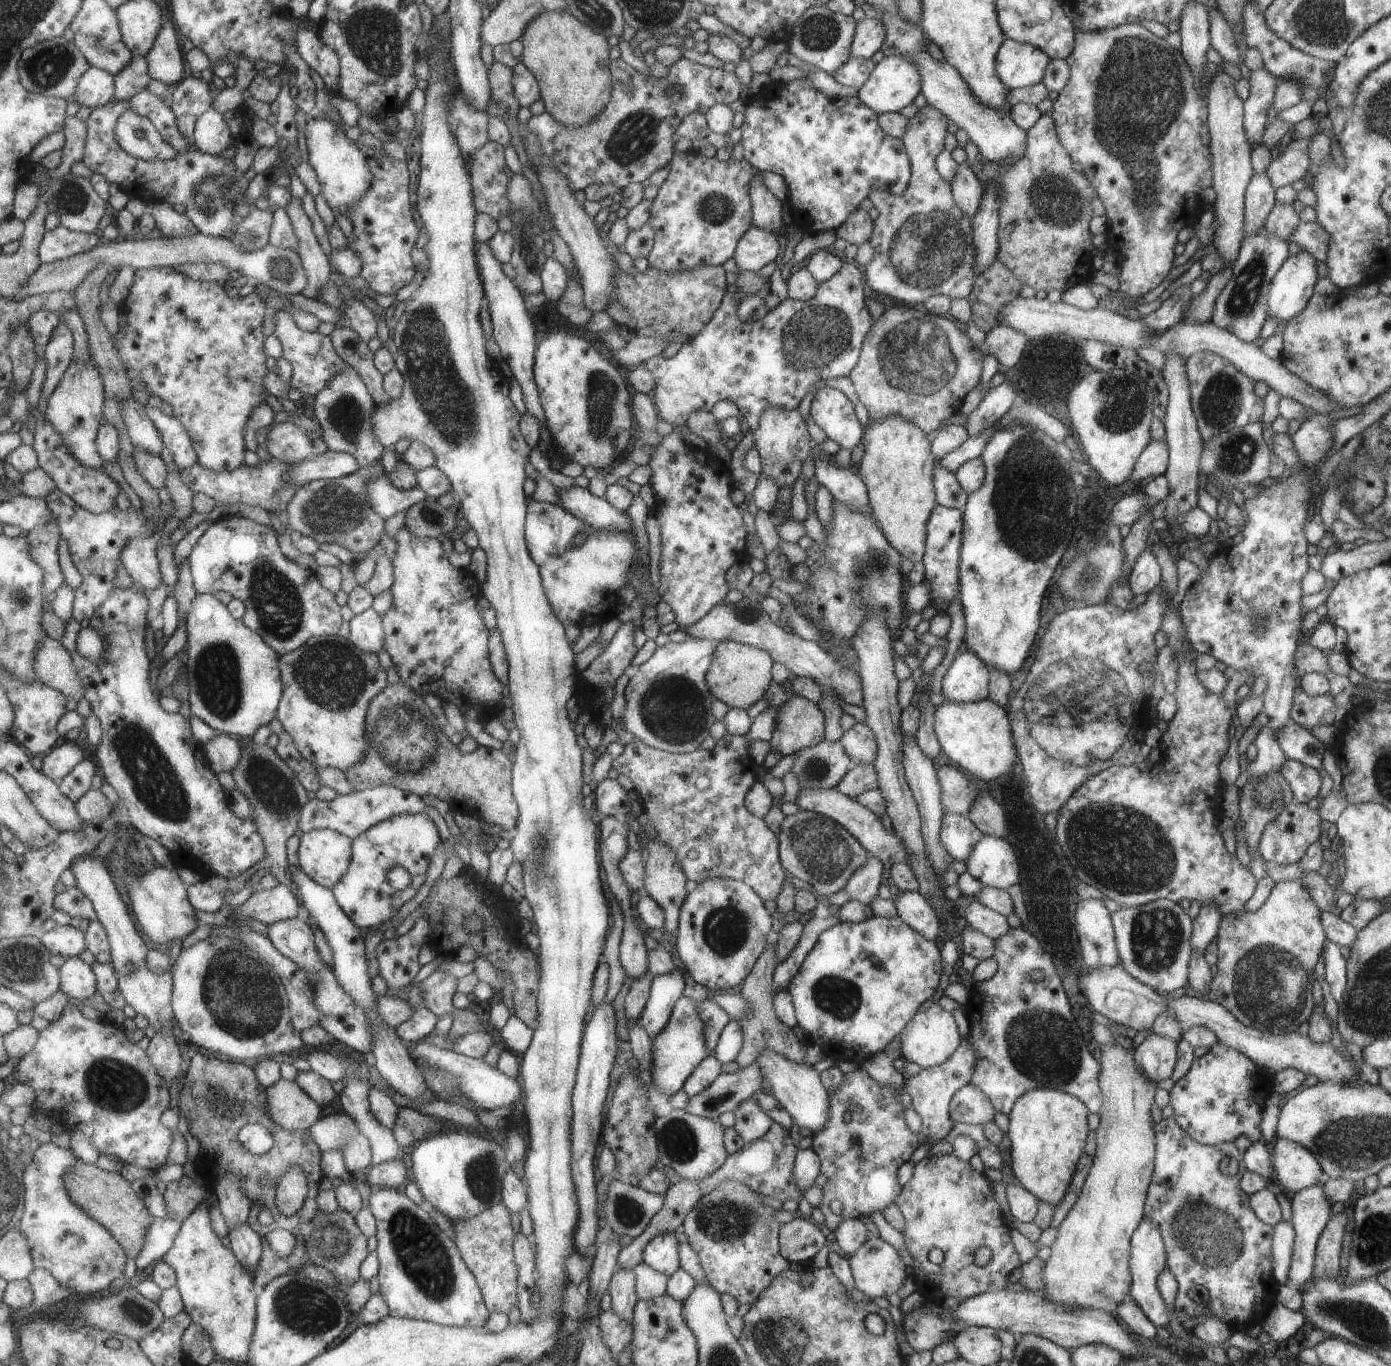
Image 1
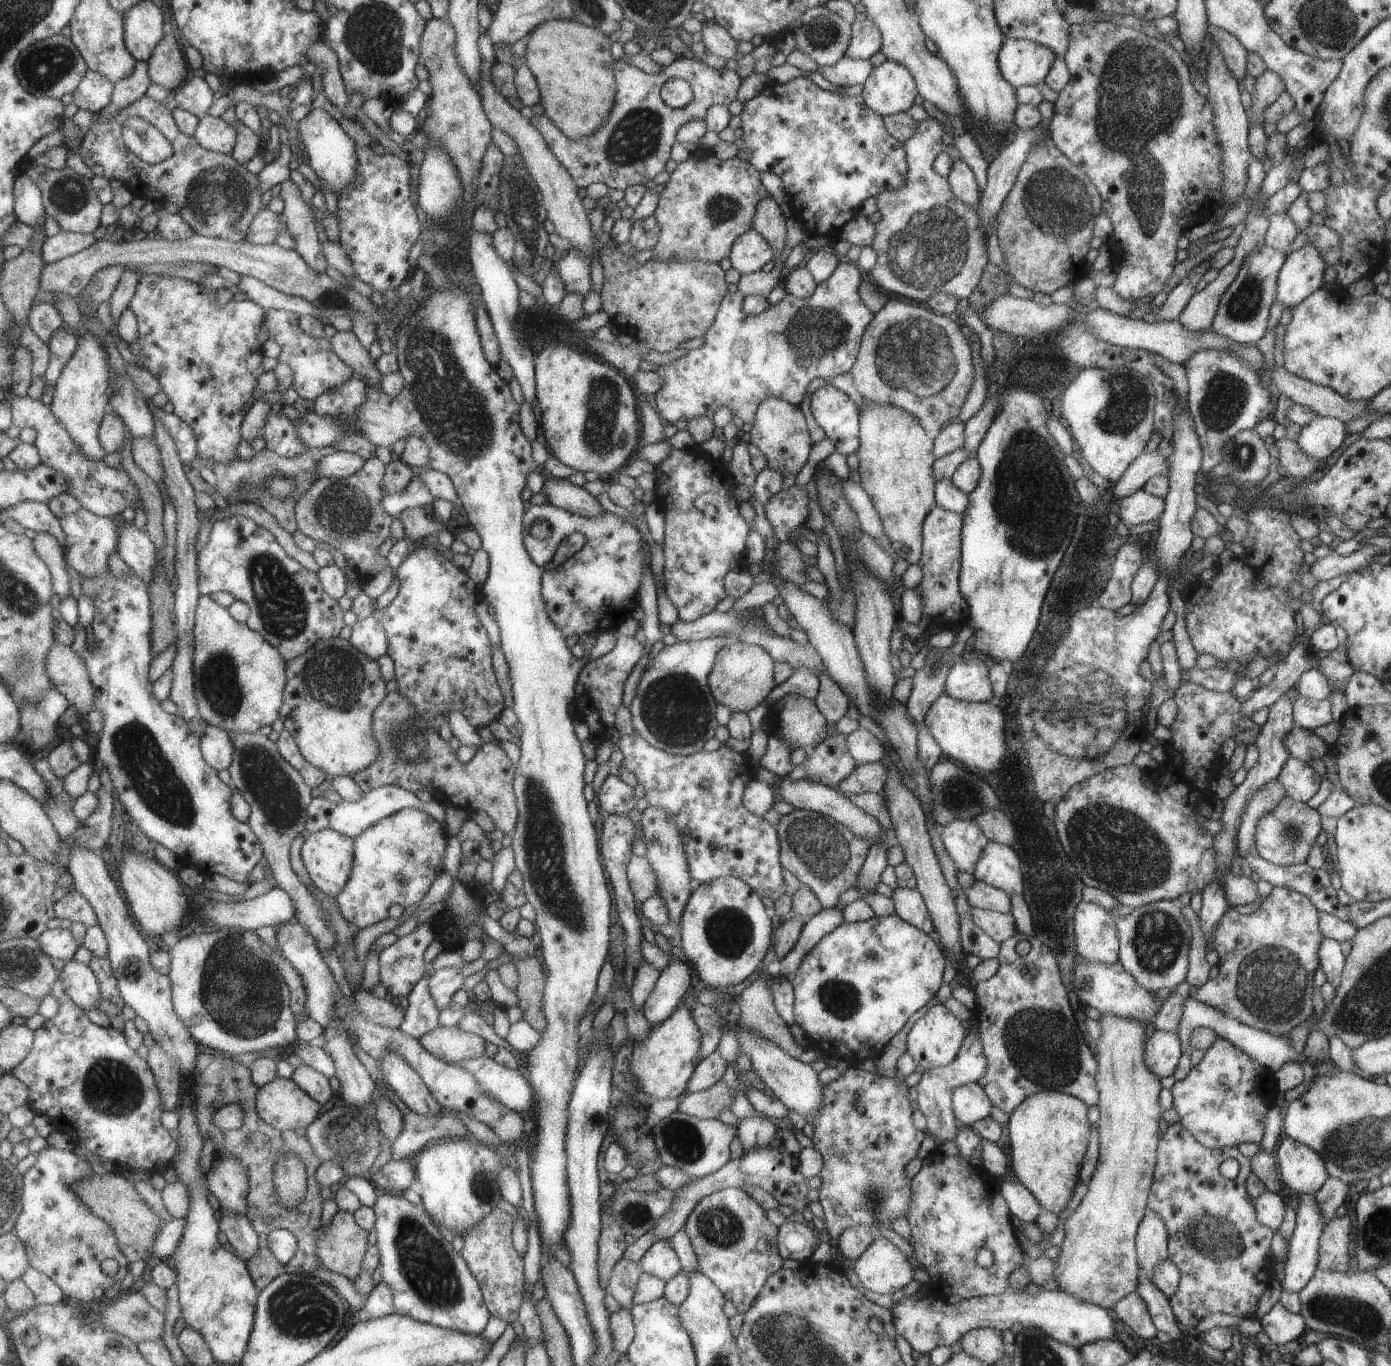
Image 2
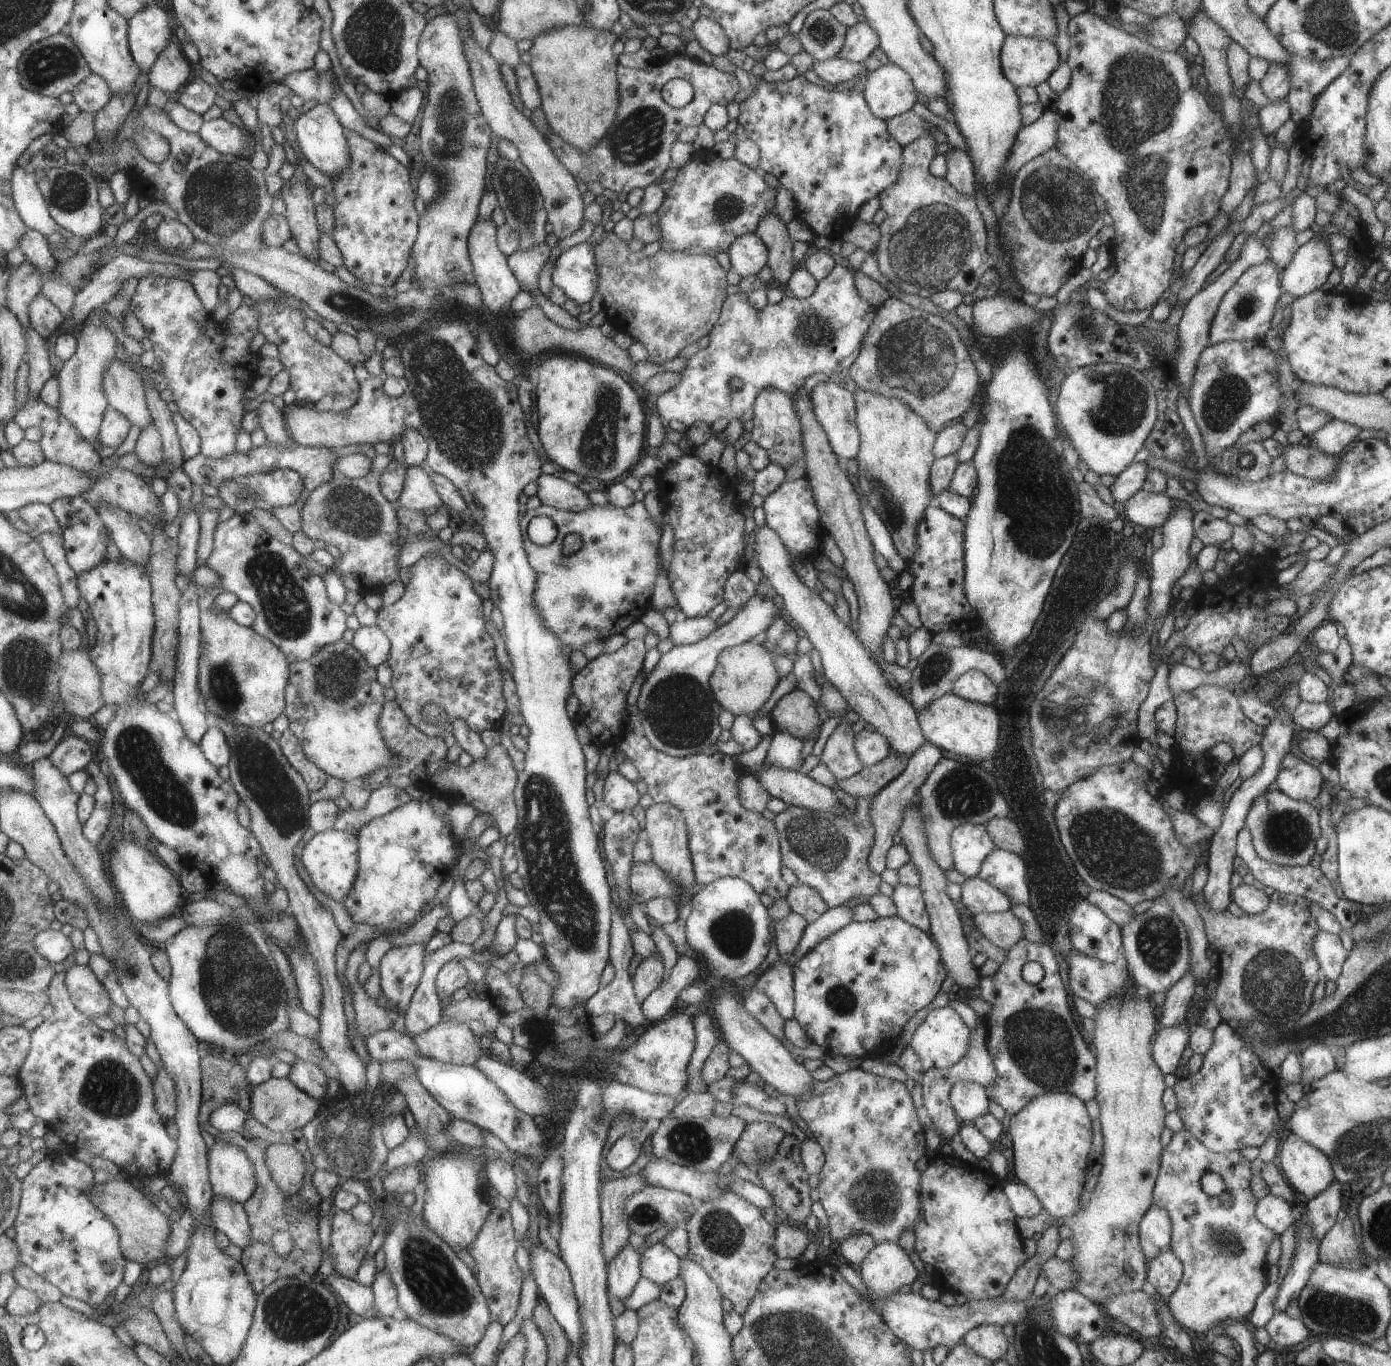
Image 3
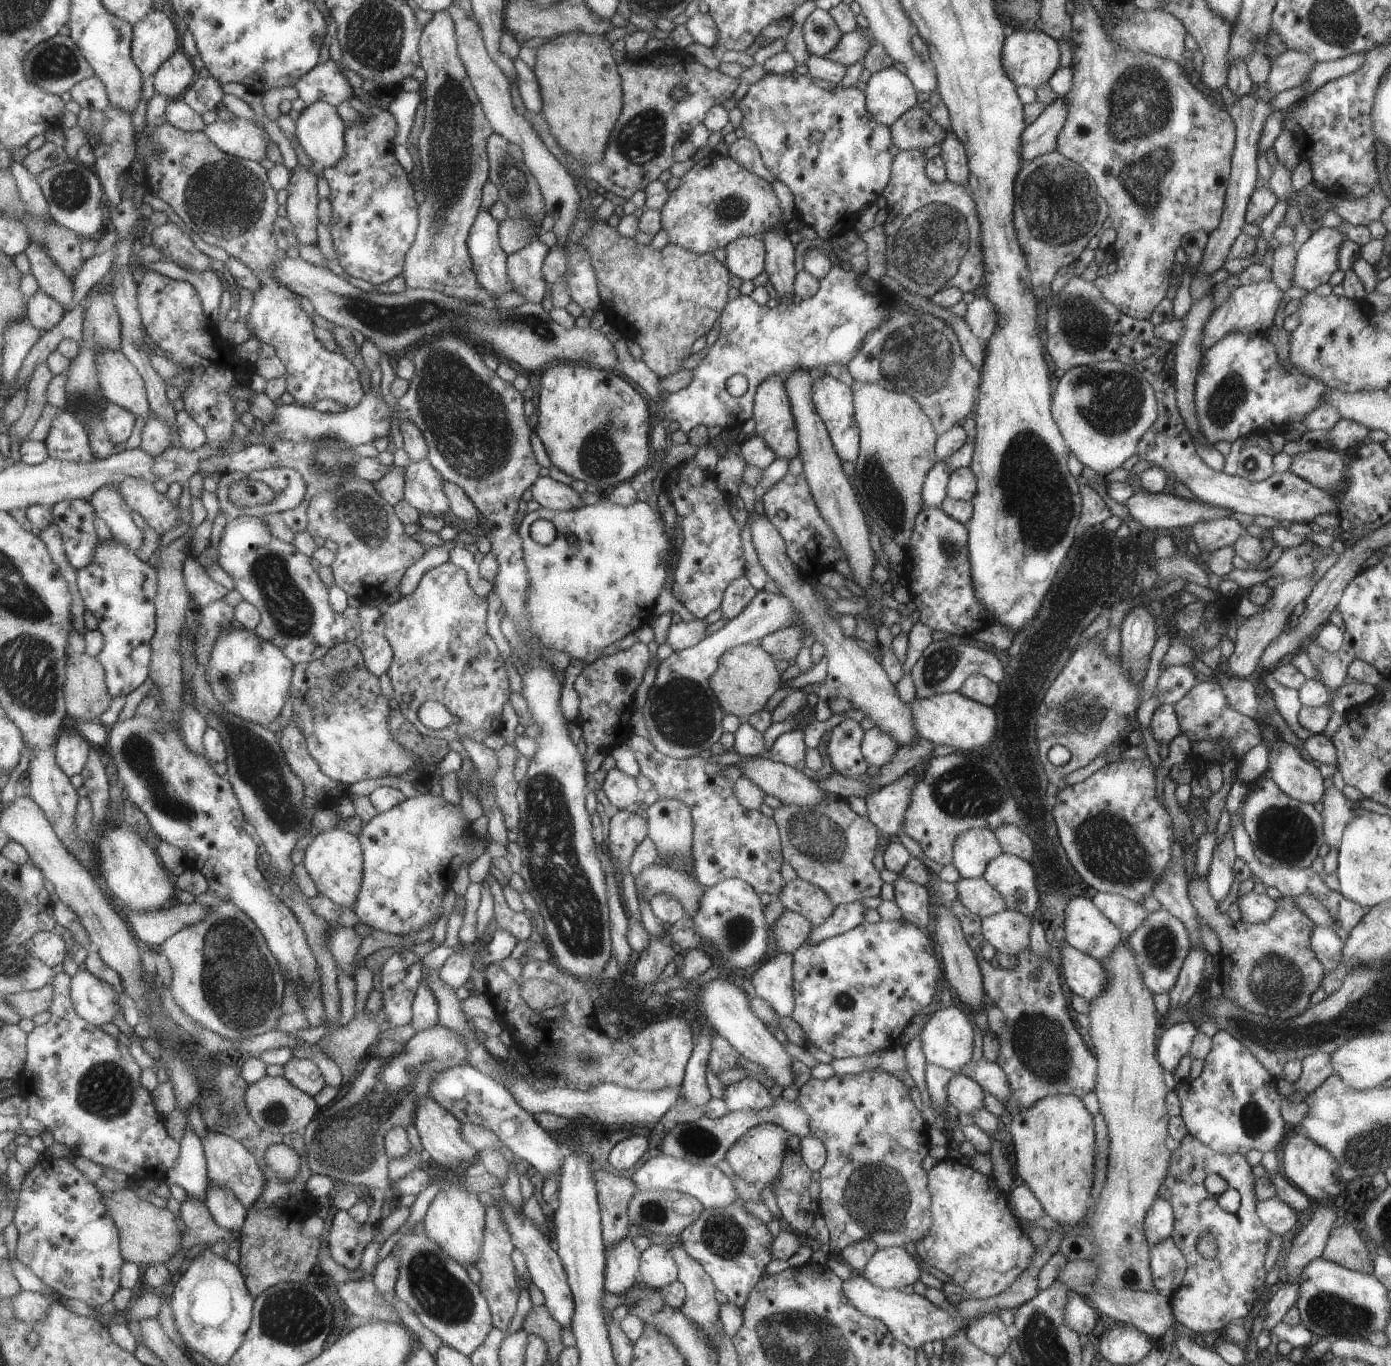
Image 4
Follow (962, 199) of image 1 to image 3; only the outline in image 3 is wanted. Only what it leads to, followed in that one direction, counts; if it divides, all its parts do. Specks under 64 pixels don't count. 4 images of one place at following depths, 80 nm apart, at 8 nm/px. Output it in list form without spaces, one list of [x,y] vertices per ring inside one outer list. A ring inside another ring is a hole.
[[[951,147],[944,155],[946,173],[944,179],[958,192],[969,195],[976,194],[976,184],[972,162],[968,154],[957,147]]]

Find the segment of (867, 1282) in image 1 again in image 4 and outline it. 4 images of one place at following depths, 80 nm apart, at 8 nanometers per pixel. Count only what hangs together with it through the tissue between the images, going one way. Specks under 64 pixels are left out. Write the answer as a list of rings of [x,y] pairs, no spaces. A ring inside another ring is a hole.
[[[903,1247],[877,1249],[865,1265],[863,1277],[882,1289],[898,1289],[919,1278],[919,1260]]]

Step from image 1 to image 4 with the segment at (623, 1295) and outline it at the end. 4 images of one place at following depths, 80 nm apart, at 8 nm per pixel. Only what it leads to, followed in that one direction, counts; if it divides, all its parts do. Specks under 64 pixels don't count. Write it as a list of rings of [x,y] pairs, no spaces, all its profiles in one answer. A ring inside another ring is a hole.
[[[625,1235],[604,1250],[604,1290],[611,1294],[624,1294],[639,1281],[638,1262],[640,1252]]]

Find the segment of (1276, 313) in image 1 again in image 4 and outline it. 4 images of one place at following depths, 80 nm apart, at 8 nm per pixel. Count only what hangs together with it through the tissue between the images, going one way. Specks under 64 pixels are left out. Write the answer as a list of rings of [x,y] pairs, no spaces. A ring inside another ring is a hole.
[[[1320,227],[1296,250],[1292,285],[1308,293],[1338,269],[1338,252],[1345,234],[1337,227]]]

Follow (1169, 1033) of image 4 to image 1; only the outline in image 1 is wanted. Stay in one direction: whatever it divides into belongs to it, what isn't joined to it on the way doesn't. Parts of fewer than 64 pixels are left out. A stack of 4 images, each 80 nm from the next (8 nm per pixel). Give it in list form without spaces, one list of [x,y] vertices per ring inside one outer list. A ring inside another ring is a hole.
[[[1151,1033],[1133,1048],[1137,1068],[1155,1084],[1170,1078],[1177,1058],[1177,1041]]]

